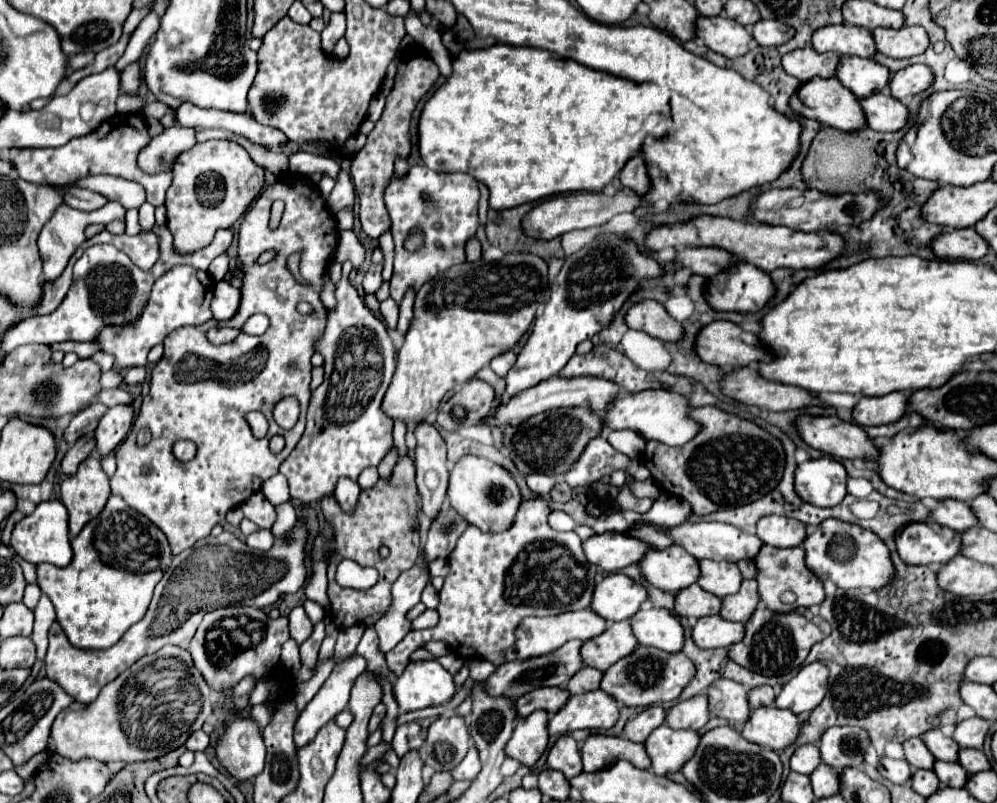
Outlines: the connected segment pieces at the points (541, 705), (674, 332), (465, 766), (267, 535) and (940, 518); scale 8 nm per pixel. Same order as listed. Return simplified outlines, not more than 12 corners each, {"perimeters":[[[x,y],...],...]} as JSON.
{"perimeters":[[[560,687],[536,689],[514,701],[518,717],[544,709],[554,715],[570,695]],[[654,299],[634,303],[624,323],[662,341],[678,341],[682,325]],[[470,747],[464,761],[452,769],[454,781],[470,781],[480,773],[476,747]],[[266,529],[246,537],[250,549],[270,551],[274,537]],[[938,501],[928,519],[954,531],[978,525],[970,505]]]}

